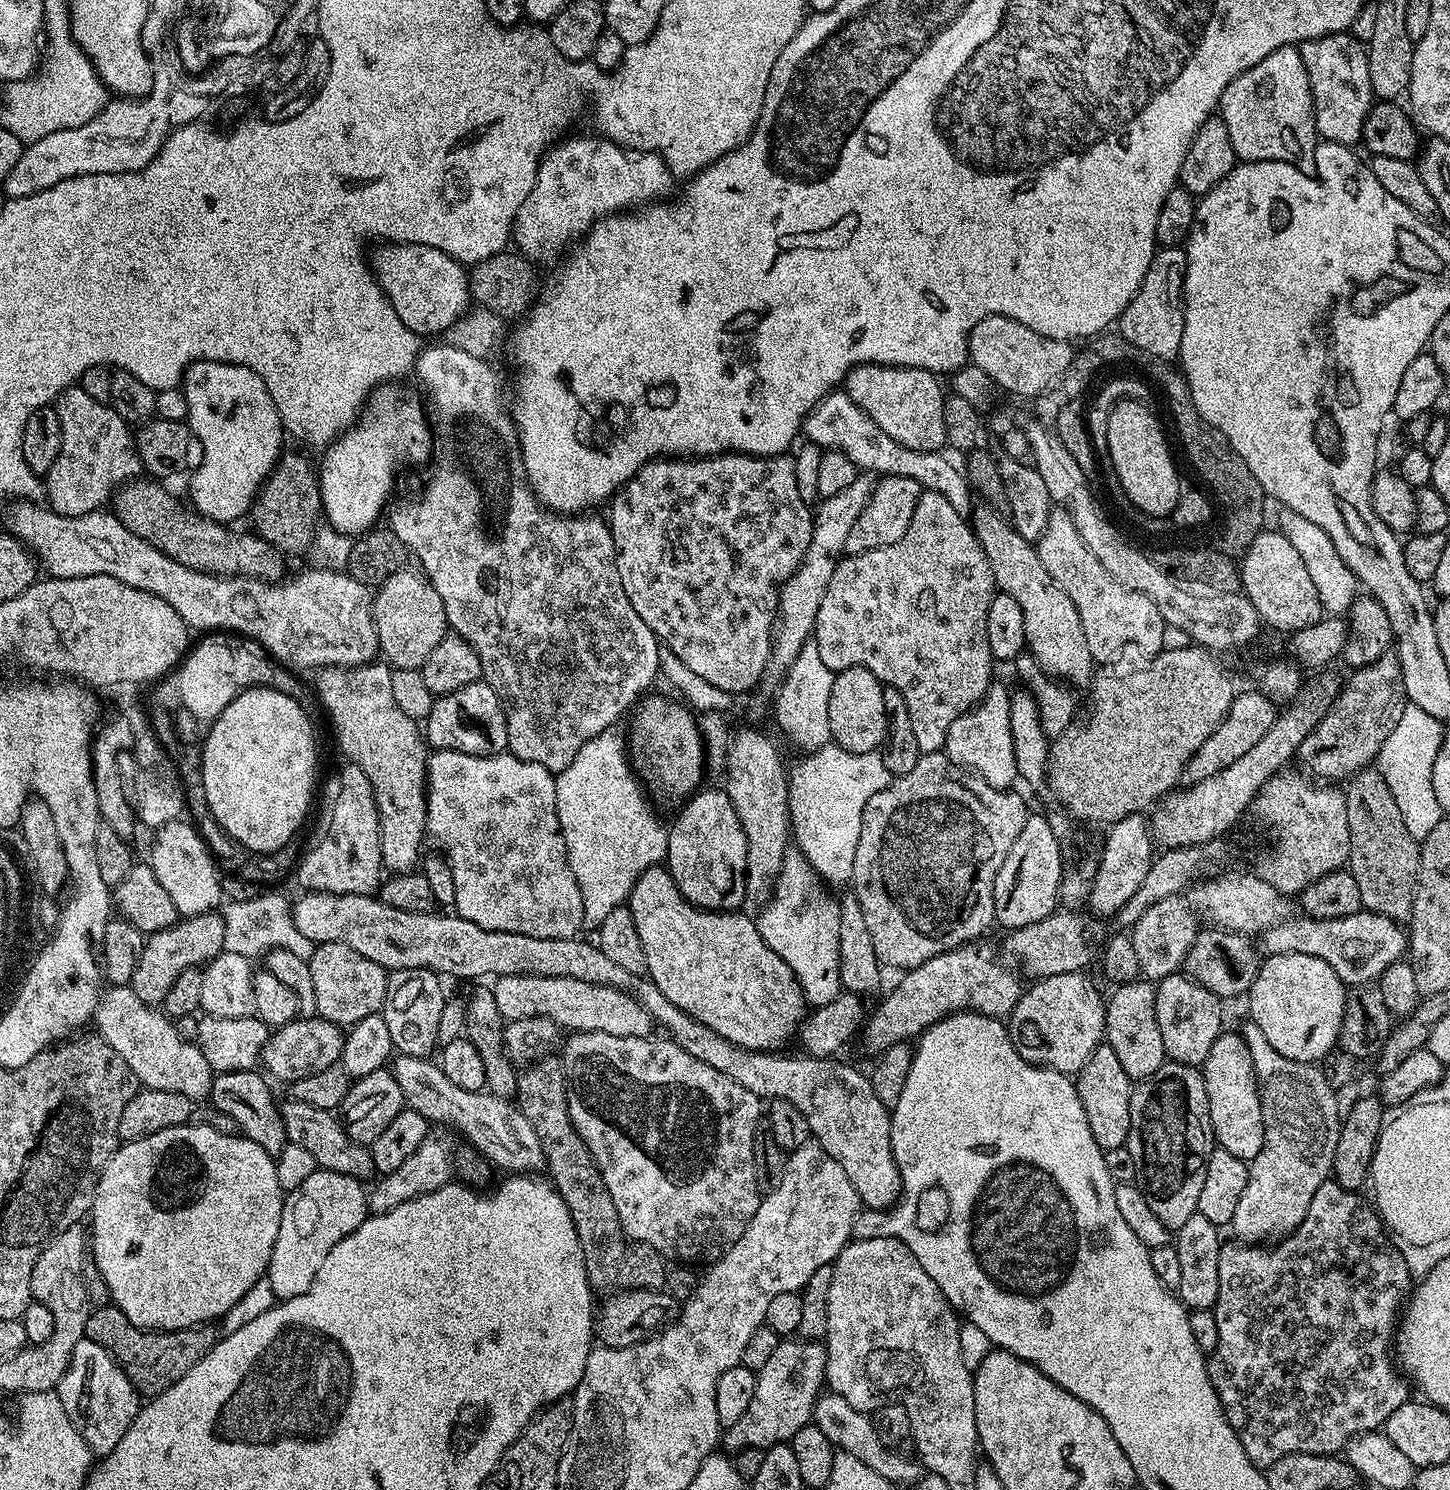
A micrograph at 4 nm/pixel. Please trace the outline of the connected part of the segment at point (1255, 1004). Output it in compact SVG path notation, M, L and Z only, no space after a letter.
M1287 952L1268 956L1256 971L1256 977L1246 993L1248 1008L1252 1011L1251 1023L1257 1024L1266 1034L1270 1046L1286 1058L1303 1064L1316 1064L1323 1061L1329 1052L1337 1047L1340 1023L1344 1013L1346 985L1338 974L1318 954L1311 952Z

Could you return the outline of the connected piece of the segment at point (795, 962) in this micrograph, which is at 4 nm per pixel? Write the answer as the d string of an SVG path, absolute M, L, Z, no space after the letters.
M789 847L784 856L784 865L780 876L776 879L776 887L770 893L770 899L763 905L764 913L758 916L758 927L766 946L774 950L796 976L800 989L804 992L805 1001L809 1005L828 1004L841 994L840 987L840 906L837 897L831 896L812 865L804 858L799 848Z

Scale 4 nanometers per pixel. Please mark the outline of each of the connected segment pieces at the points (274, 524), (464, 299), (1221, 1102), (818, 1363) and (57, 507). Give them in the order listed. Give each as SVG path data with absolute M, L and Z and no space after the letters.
M285 451L277 461L271 476L264 482L254 504L255 531L281 553L304 552L316 540L322 522L320 477L317 469L304 456Z
M384 242L379 246L381 248L373 256L371 253L370 267L404 325L421 338L455 329L469 311L470 280L468 282L464 273L467 272L465 265L450 254L425 244Z
M1221 1031L1220 1037L1210 1046L1210 1054L1204 1059L1202 1071L1208 1099L1208 1123L1215 1143L1234 1154L1234 1158L1251 1162L1258 1150L1262 1150L1264 1123L1256 1093L1256 1079L1243 1035L1239 1031Z
M788 1338L780 1343L770 1362L758 1371L754 1402L739 1422L731 1425L726 1432L726 1444L732 1448L764 1448L770 1450L776 1444L791 1441L798 1430L802 1430L813 1419L816 1401L822 1395L828 1371L828 1350L823 1343L803 1338Z
M79 384L64 388L54 407L63 430L63 444L46 477L49 507L66 517L99 511L120 487L141 475L143 461L135 433L113 405L91 397Z

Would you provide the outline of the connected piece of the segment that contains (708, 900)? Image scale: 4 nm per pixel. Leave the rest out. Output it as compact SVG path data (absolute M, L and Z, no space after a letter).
M706 788L697 791L670 824L666 867L684 899L696 907L709 912L736 910L748 896L746 834L727 791Z

